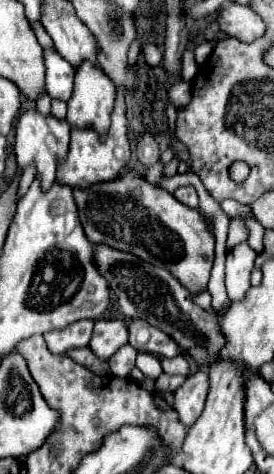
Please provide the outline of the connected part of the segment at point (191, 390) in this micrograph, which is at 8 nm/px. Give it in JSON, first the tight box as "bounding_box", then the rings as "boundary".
{"bounding_box":[175,371,209,425],"boundary":[[[195,371],[185,379],[185,383],[175,391],[175,411],[179,413],[181,423],[191,425],[197,419],[197,415],[201,415],[207,393],[209,393],[207,371]]]}

